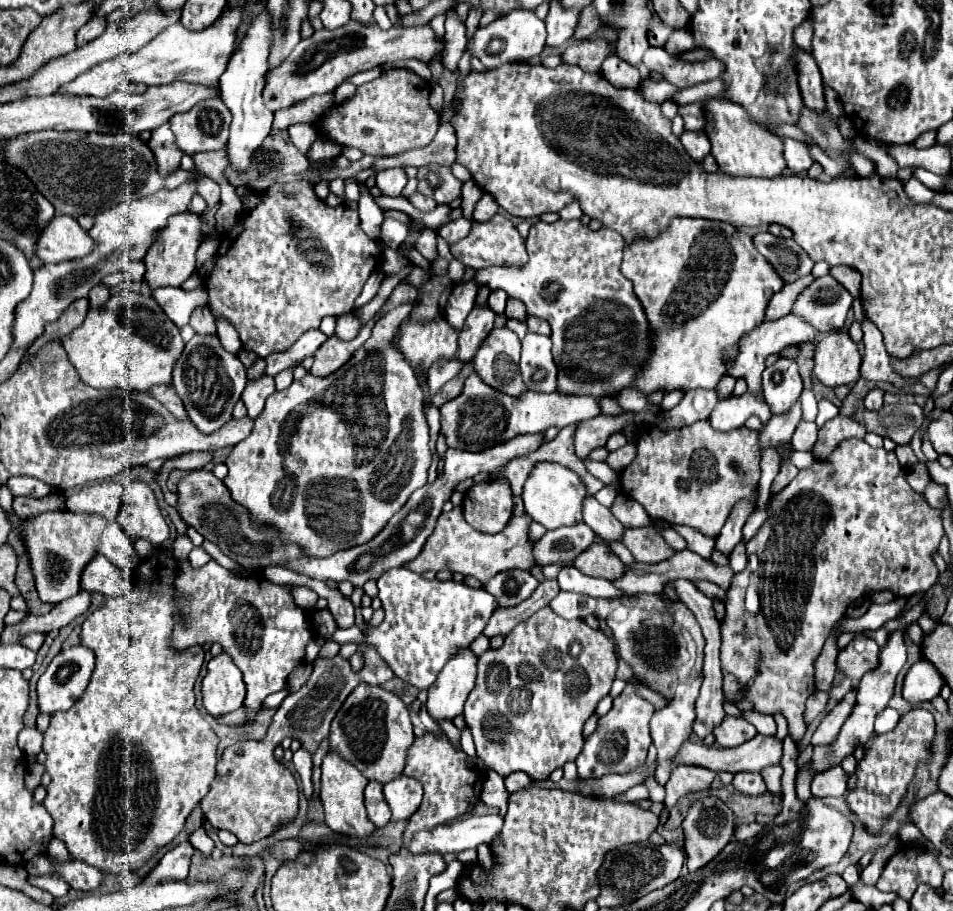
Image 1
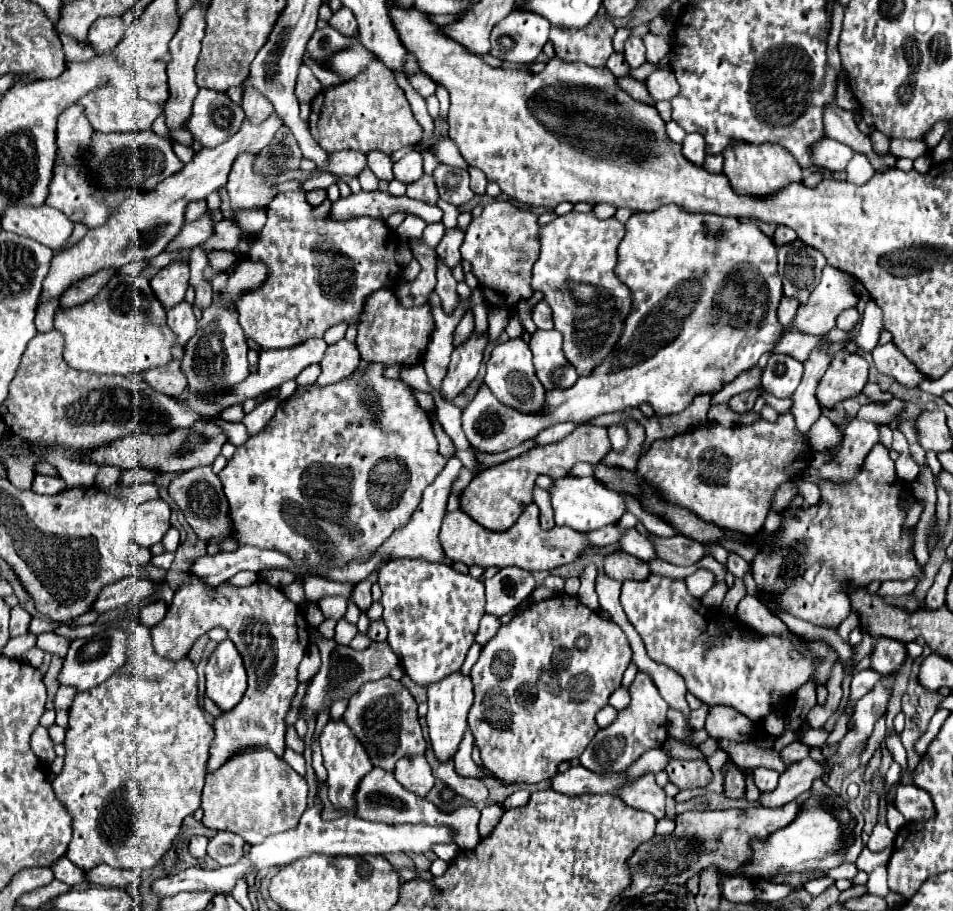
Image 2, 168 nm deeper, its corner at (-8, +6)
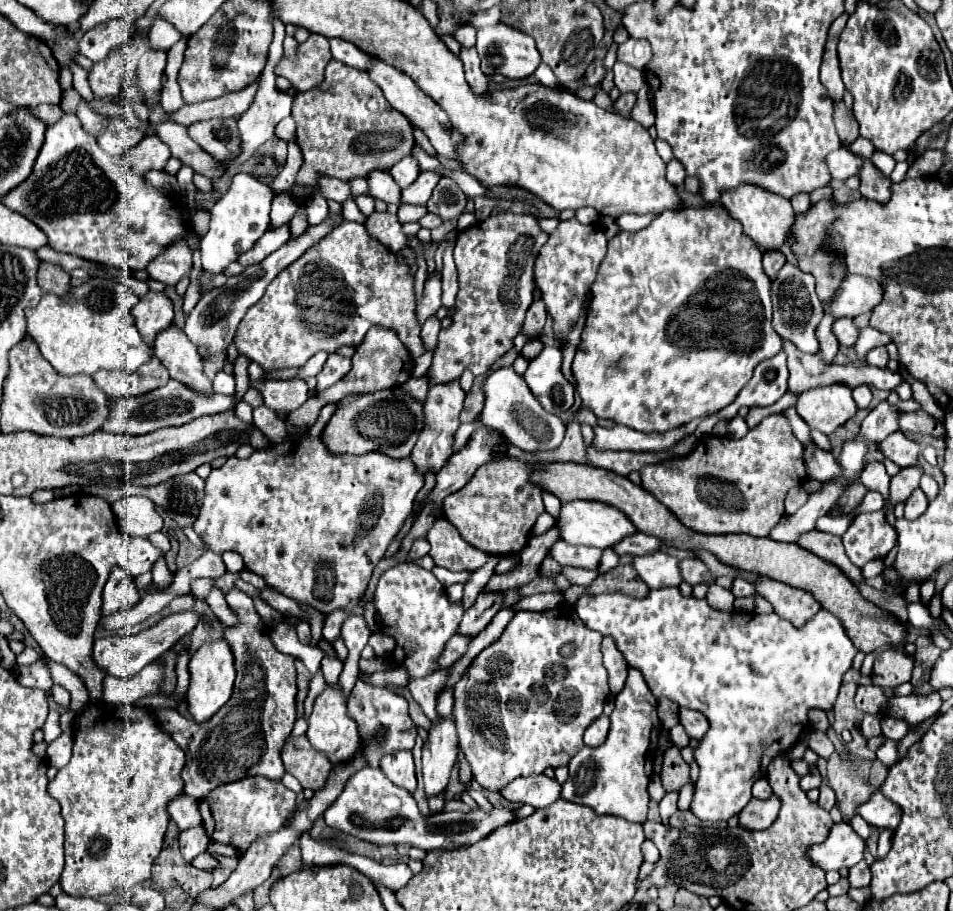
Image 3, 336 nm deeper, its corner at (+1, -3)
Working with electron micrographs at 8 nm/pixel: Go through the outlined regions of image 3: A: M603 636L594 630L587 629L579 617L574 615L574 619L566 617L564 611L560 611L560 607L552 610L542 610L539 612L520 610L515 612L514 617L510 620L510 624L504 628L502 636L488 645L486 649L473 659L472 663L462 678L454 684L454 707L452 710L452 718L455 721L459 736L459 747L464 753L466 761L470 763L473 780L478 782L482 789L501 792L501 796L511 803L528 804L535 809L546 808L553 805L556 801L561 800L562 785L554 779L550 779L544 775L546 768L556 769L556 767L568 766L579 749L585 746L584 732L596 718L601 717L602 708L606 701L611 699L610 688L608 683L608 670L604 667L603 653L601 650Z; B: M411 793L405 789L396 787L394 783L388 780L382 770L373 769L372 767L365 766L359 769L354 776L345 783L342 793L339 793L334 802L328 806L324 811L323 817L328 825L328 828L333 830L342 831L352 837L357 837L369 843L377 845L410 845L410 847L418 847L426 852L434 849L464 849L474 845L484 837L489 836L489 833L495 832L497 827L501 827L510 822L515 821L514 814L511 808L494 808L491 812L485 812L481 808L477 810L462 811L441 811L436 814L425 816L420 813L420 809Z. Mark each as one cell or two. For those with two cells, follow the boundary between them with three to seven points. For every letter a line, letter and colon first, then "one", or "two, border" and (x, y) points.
A: two, border (542, 774), (531, 774), (514, 778), (500, 791)
B: one

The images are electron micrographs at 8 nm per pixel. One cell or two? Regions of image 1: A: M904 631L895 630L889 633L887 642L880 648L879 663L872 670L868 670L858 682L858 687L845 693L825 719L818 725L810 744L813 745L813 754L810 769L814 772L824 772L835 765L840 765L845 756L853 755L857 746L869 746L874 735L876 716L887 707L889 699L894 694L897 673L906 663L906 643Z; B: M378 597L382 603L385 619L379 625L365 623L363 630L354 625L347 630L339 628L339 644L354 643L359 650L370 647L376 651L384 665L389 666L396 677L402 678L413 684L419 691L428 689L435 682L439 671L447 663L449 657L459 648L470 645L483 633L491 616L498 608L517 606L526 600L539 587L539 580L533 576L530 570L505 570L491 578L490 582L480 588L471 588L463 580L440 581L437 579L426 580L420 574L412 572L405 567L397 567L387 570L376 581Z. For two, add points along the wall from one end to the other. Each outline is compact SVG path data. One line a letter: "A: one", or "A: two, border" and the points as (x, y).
A: two, border (858, 687), (854, 706), (832, 744), (818, 743), (813, 745)
B: two, border (482, 586), (492, 593), (502, 606)

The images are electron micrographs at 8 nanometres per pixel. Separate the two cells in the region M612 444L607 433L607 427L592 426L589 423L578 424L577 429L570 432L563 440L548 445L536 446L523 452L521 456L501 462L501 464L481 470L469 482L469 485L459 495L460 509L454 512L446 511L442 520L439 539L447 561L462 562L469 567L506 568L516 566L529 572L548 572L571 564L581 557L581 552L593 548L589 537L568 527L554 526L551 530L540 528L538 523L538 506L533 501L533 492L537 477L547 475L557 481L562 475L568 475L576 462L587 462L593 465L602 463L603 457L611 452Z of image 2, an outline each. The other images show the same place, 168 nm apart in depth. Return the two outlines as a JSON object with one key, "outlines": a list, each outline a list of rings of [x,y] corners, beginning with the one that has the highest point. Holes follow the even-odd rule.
{"outlines":[[[[589,423],[578,424],[577,429],[561,441],[536,446],[517,458],[481,470],[459,495],[460,509],[486,530],[506,532],[517,523],[525,507],[534,503],[533,492],[540,474],[557,481],[562,475],[568,475],[576,462],[599,465],[611,449],[607,427],[592,426]]],[[[535,503],[525,507],[517,523],[506,532],[492,532],[476,524],[463,510],[446,511],[442,520],[439,539],[447,561],[462,562],[469,567],[506,568],[516,566],[529,572],[548,572],[571,564],[581,557],[581,552],[593,548],[589,537],[568,527],[554,526],[551,530],[540,528],[538,523],[538,506]]]]}

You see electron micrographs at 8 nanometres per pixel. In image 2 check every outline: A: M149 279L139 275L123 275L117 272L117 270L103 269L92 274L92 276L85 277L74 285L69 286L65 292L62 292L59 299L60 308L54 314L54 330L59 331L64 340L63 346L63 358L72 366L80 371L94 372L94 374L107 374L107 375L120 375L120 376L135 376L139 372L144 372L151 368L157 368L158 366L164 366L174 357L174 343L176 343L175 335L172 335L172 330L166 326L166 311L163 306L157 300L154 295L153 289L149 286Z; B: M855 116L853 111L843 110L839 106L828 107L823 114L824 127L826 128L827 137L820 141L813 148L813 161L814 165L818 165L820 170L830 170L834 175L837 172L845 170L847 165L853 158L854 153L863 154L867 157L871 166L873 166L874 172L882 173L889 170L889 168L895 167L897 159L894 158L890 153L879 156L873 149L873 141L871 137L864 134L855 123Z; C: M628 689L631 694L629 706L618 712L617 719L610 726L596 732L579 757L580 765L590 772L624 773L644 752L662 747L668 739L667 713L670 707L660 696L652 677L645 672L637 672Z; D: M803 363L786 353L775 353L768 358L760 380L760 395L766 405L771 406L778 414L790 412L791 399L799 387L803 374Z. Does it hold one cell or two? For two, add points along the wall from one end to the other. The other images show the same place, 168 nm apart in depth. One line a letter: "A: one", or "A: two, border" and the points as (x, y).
A: two, border (117, 272), (88, 300), (60, 307)
B: two, border (827, 137), (830, 136), (837, 139), (854, 152)
C: one
D: two, border (760, 389), (776, 398), (790, 398)

